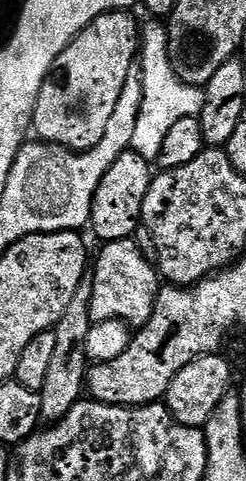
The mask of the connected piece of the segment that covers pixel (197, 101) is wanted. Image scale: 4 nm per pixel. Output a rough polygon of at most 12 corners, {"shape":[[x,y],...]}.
{"shape":[[161,22],[139,36],[143,102],[132,151],[155,162],[205,94],[175,74]]}

